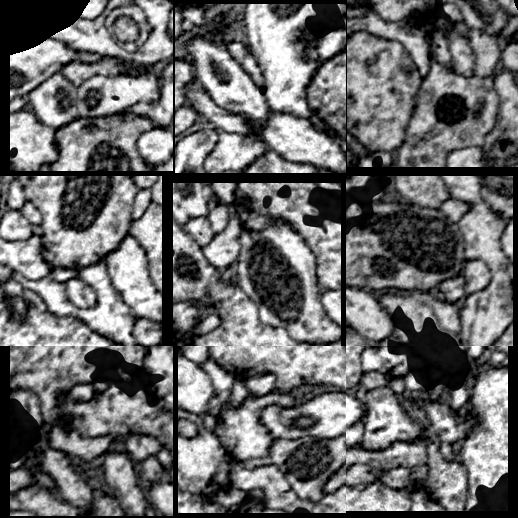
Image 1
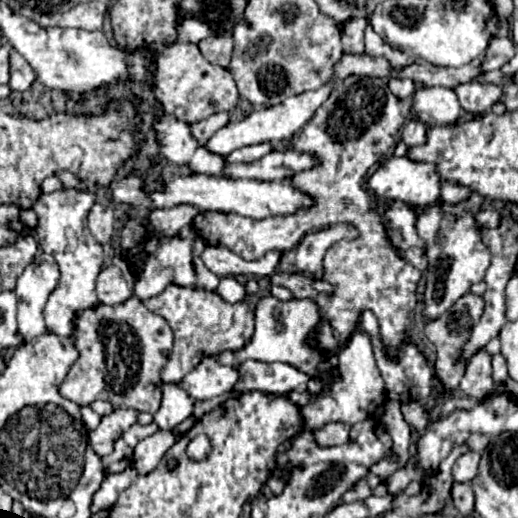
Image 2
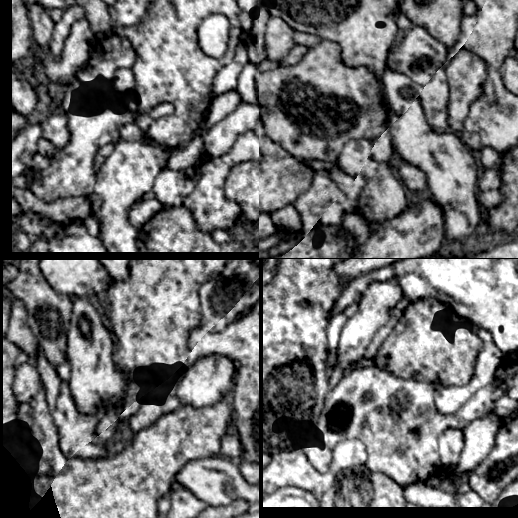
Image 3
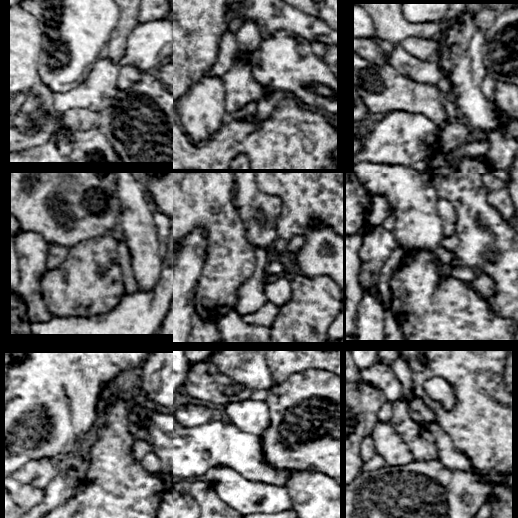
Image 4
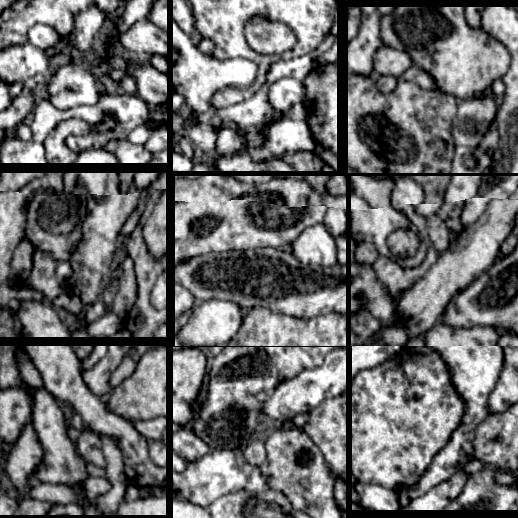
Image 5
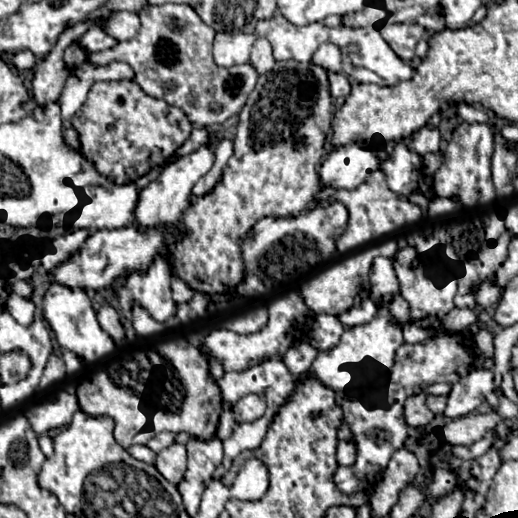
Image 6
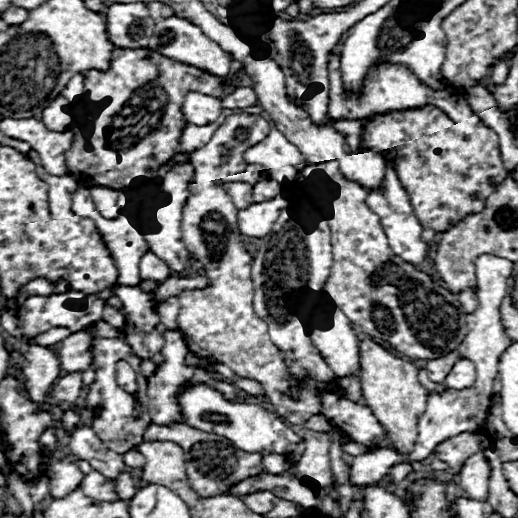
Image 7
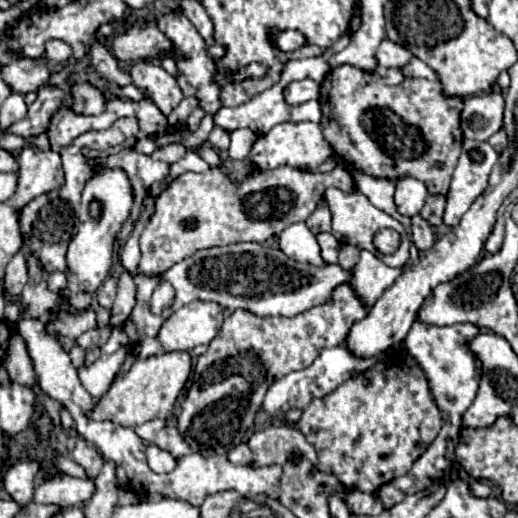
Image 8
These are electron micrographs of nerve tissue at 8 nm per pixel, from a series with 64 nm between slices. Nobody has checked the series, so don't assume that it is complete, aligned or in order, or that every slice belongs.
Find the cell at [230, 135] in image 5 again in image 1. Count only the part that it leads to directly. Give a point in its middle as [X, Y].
[147, 332]

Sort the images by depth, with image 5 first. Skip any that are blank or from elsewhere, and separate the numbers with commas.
5, 8, 7, 1, 6, 3, 4, 2

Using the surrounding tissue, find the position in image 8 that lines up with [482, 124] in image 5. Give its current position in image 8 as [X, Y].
[490, 117]

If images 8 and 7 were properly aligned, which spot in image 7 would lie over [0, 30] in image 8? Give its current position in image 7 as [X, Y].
[17, 490]

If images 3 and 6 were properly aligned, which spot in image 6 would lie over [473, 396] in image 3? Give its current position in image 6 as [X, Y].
[98, 69]

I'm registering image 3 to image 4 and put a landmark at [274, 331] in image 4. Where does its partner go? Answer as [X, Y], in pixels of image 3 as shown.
[289, 200]

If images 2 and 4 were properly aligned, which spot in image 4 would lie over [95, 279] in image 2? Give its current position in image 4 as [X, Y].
[242, 430]

